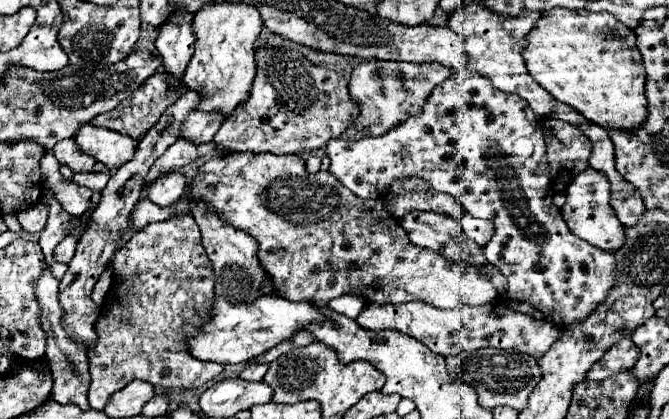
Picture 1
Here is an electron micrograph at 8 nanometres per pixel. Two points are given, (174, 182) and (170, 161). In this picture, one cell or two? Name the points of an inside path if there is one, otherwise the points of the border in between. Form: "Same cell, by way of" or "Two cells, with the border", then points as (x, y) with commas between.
Two cells, with the border (146, 186), (152, 184), (155, 180), (157, 180), (157, 178), (159, 178), (159, 176), (164, 176), (165, 174), (169, 174), (169, 172), (179, 171)

